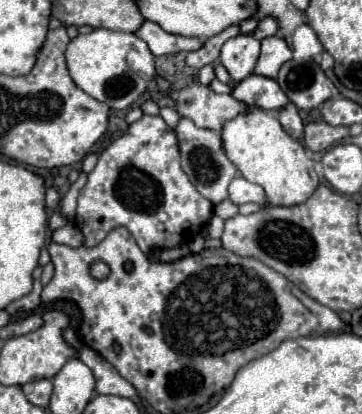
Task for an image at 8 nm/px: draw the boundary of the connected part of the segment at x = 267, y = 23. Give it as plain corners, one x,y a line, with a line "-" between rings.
272,16
262,18
262,20
258,22
258,28
254,30
254,38
256,38
256,40
264,40
264,38
268,38
268,36
274,36
276,30
278,30
278,24
276,24
276,20
274,20

